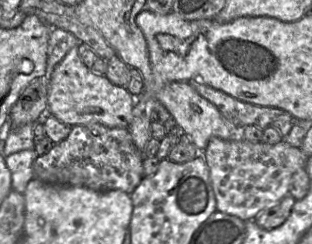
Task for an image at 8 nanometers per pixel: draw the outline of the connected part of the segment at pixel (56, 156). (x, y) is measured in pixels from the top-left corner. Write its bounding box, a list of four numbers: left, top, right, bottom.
[33,123,144,194]

